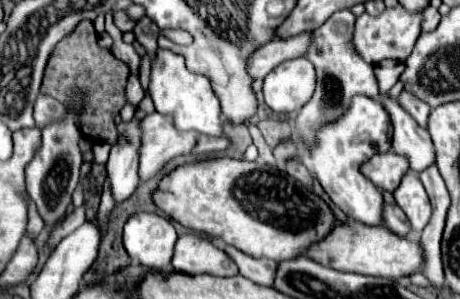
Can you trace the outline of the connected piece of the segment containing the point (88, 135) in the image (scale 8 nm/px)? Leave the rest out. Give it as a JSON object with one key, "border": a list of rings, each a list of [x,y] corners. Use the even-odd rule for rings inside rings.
{"border":[[[82,20],[78,24],[78,30],[74,30],[50,56],[50,62],[44,72],[44,82],[42,82],[42,94],[56,98],[58,102],[66,104],[66,100],[74,92],[84,94],[84,104],[80,110],[80,132],[86,140],[90,142],[106,142],[106,144],[116,144],[118,132],[116,132],[116,114],[122,110],[126,104],[126,82],[130,76],[128,64],[118,60],[110,50],[98,46],[96,40],[96,30],[90,20]]]}

